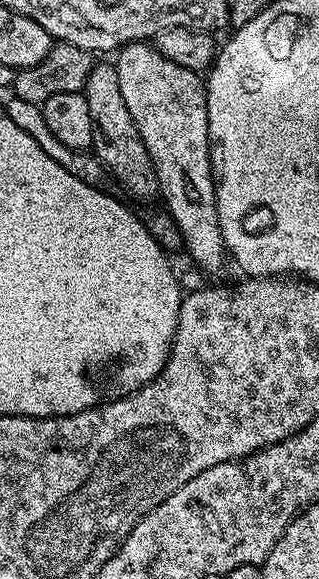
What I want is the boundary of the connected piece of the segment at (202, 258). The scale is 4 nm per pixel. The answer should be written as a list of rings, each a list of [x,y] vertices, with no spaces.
[[[131,41],[129,45],[123,46],[115,54],[114,64],[118,71],[118,83],[122,86],[122,99],[126,102],[126,107],[130,110],[130,116],[133,117],[134,123],[138,127],[138,135],[142,135],[142,143],[146,147],[146,151],[152,160],[152,166],[156,172],[156,183],[159,192],[164,193],[164,205],[169,217],[178,227],[182,238],[183,248],[188,248],[188,253],[192,256],[192,261],[204,273],[220,273],[224,269],[224,257],[226,261],[226,250],[224,247],[224,236],[220,230],[220,220],[218,219],[218,207],[216,206],[216,178],[212,172],[212,155],[208,144],[208,91],[206,81],[203,76],[194,71],[190,71],[186,67],[178,67],[178,63],[174,63],[174,59],[166,59],[166,55],[162,55],[157,51],[155,44],[148,41]]]

